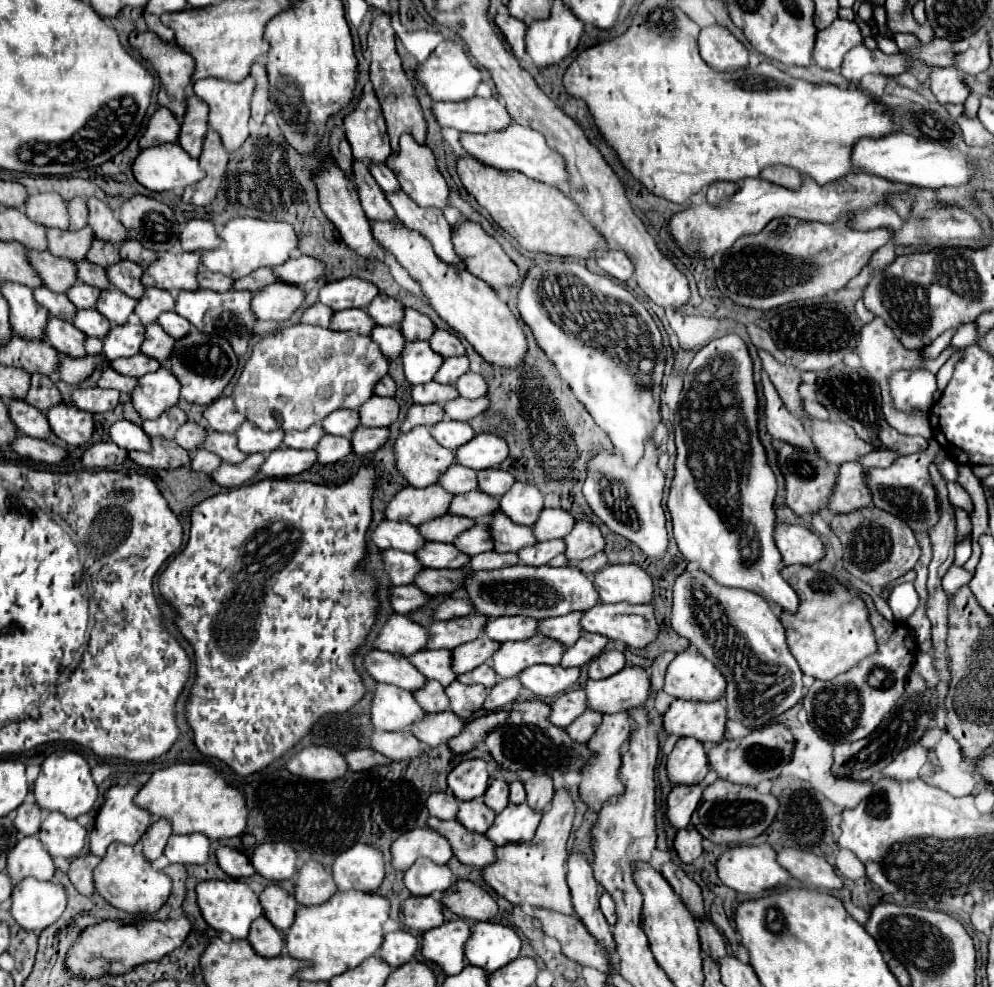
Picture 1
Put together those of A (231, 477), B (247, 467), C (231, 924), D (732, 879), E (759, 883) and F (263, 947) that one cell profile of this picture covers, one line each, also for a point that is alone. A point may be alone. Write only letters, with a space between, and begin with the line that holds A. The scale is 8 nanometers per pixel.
A B
C
D E
F

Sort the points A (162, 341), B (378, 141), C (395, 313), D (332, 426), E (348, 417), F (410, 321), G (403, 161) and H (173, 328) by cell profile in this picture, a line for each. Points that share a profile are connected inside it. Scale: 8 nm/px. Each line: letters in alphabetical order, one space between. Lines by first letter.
A
B
C
D E
F
G
H

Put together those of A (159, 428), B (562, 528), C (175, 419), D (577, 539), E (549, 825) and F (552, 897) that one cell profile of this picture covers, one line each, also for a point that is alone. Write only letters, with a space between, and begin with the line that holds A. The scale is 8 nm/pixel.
A C
B
D
E F

